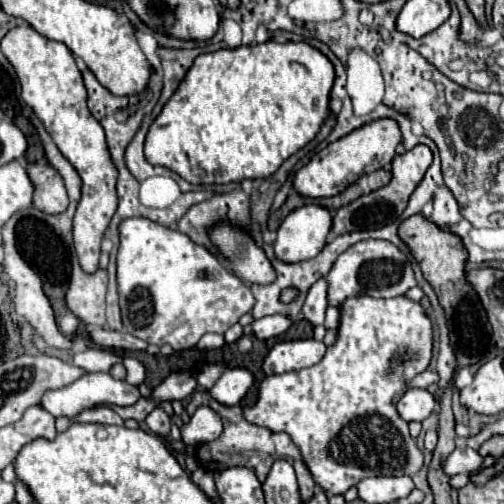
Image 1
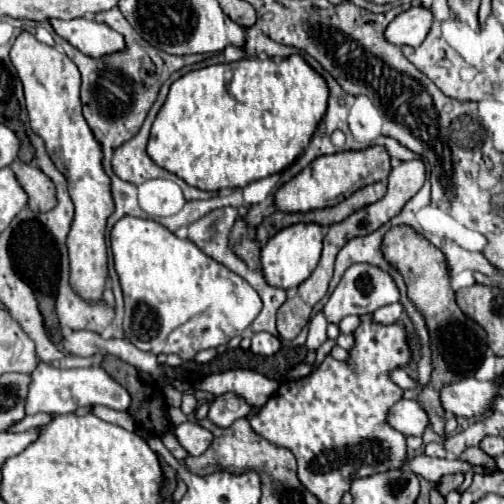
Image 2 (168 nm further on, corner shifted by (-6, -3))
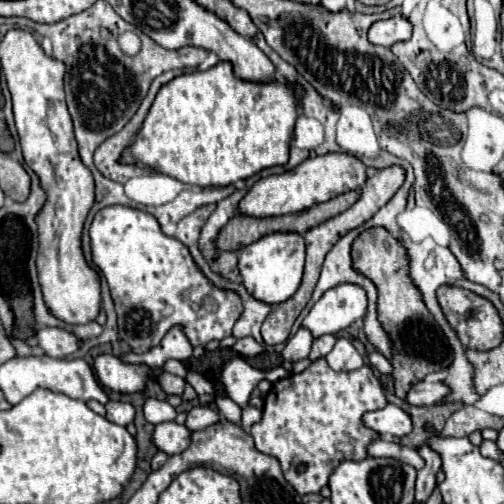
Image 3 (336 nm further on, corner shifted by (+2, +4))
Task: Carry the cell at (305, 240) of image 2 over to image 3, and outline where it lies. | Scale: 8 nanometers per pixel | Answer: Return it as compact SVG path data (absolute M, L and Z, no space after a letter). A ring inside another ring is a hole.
M272 232L242 248L238 268L244 280L244 286L256 300L264 300L268 304L280 304L288 300L302 280L306 258L306 244L302 234L298 232Z

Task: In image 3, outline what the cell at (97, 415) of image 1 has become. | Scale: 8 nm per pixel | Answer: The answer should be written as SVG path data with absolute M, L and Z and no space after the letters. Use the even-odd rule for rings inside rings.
M108 402L106 404L106 418L114 424L126 426L134 418L134 408L128 402Z

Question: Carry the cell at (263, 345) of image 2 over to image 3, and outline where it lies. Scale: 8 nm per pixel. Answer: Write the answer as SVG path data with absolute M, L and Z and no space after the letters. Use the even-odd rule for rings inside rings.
M246 336L246 338L240 338L234 346L232 346L234 352L238 352L240 356L256 356L262 352L262 346L252 338L252 336Z

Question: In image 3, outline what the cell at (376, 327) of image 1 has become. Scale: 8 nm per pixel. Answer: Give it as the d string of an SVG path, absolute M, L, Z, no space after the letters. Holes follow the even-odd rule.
M314 360L304 372L290 374L276 384L272 384L270 392L264 398L262 418L252 424L252 438L256 448L264 454L276 456L280 460L282 472L286 480L294 486L298 494L320 494L320 490L328 484L332 470L344 460L364 460L368 458L368 446L380 438L378 432L372 432L362 416L370 410L384 408L388 400L384 392L378 392L378 378L374 376L370 366L358 368L356 372L336 372L328 366L326 360Z

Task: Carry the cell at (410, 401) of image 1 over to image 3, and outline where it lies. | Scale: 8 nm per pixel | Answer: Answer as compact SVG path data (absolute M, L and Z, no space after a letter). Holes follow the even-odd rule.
M388 402L382 410L374 410L364 414L364 424L378 432L380 436L406 436L412 432L412 420L404 408Z

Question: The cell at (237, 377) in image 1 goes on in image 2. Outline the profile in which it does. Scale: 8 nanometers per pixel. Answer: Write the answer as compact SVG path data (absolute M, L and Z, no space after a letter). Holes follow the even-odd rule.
M226 393L226 395L220 395L212 405L210 405L210 411L208 411L208 419L216 425L216 427L230 427L236 419L240 417L246 417L250 413L250 405L234 395L234 393Z

